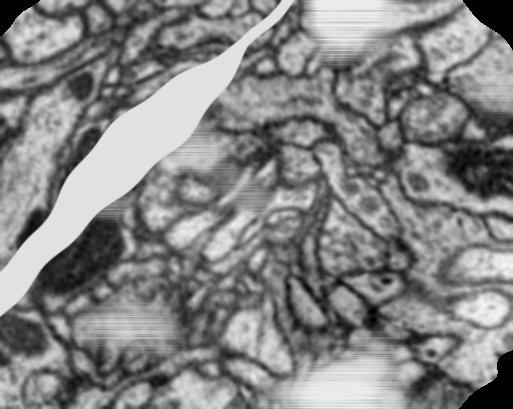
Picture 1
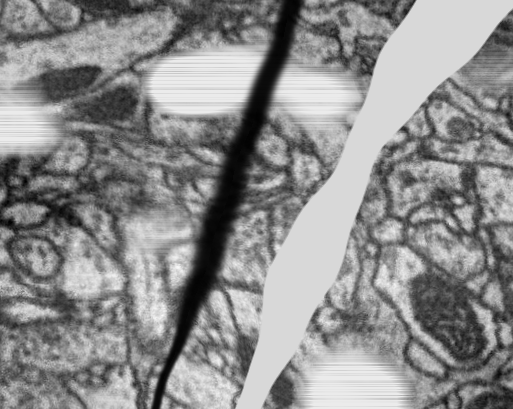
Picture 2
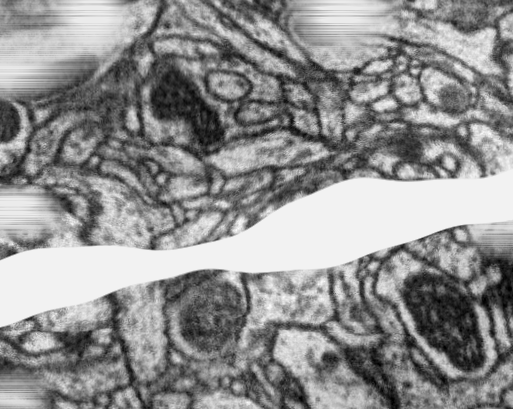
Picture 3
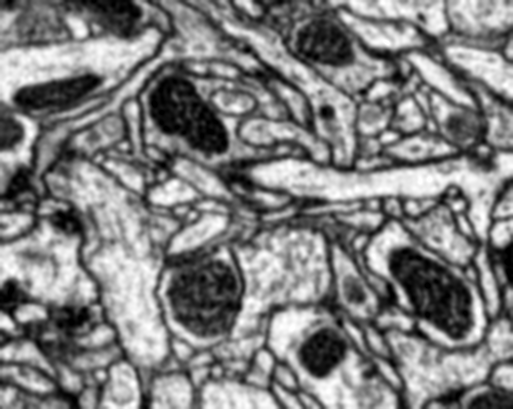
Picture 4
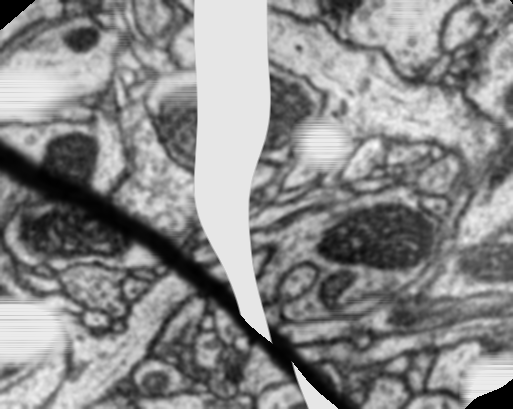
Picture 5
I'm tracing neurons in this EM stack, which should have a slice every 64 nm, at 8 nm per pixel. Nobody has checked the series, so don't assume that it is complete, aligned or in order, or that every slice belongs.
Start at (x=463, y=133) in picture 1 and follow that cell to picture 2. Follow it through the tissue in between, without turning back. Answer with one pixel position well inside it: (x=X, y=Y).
(x=475, y=285)

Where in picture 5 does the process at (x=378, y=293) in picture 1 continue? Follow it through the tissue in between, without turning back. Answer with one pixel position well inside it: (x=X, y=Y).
(x=81, y=164)

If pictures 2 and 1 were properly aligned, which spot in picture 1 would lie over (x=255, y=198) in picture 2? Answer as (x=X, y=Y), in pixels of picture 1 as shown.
(x=318, y=198)

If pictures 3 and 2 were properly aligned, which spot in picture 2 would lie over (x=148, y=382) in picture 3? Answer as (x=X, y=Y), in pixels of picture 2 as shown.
(x=147, y=361)

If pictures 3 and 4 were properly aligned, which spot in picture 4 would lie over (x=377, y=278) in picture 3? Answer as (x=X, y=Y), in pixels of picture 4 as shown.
(x=371, y=255)

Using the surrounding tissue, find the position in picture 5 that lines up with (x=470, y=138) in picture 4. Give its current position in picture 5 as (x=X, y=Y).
(x=140, y=377)

